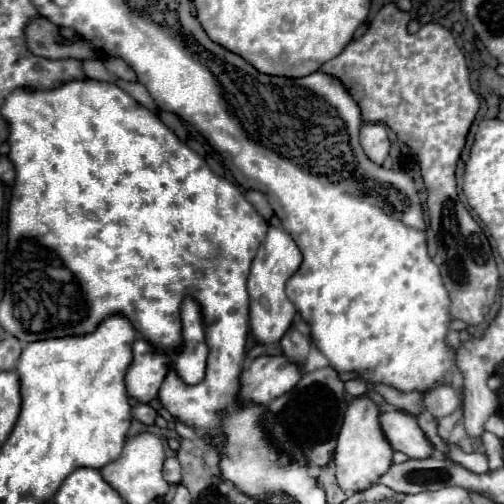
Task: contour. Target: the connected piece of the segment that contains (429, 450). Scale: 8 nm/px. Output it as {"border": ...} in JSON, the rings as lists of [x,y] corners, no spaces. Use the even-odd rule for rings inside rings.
{"border":[[[393,410],[381,414],[379,422],[383,424],[383,432],[393,450],[399,450],[409,458],[419,458],[419,460],[435,456],[435,448],[419,428],[415,416],[401,410]]]}

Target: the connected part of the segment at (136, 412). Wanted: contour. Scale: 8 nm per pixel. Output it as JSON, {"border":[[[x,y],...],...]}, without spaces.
{"border":[[[139,404],[137,408],[133,408],[133,416],[143,422],[143,424],[153,424],[155,418],[157,418],[157,410],[153,410],[151,406],[147,404]]]}

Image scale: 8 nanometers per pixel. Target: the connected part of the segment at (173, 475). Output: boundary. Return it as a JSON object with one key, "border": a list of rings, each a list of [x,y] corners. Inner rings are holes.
{"border":[[[169,456],[165,460],[165,466],[163,466],[163,472],[165,472],[165,480],[169,484],[179,484],[181,482],[181,466],[179,466],[179,460],[175,456]]]}

